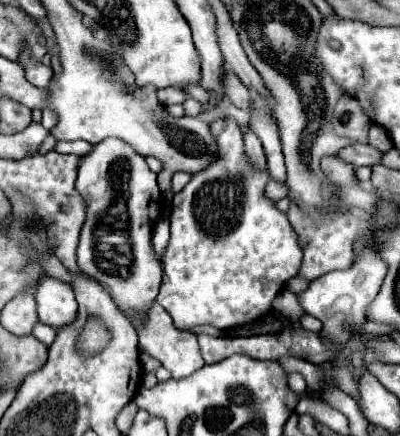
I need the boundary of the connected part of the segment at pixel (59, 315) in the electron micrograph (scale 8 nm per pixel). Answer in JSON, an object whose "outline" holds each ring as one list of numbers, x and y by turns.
{"outline":[[41,275,35,287,37,315,39,321,51,327,67,325,77,315,77,301,73,297,71,285,49,275]]}

